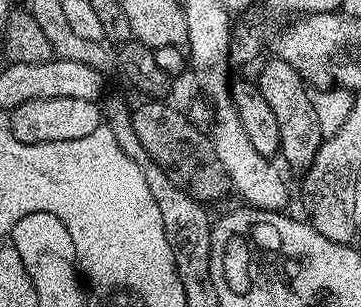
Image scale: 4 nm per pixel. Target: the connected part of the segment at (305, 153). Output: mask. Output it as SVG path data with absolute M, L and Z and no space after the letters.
M270 56L256 75L256 81L264 101L272 107L276 120L280 123L280 158L283 158L294 170L305 172L316 160L316 152L323 144L324 135L320 128L320 119L316 117L316 108L310 99L307 83L284 60Z

